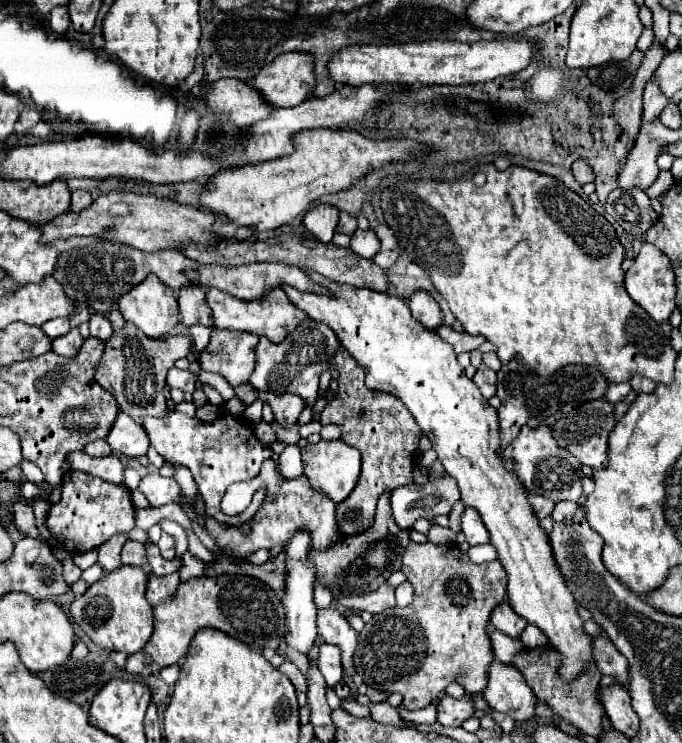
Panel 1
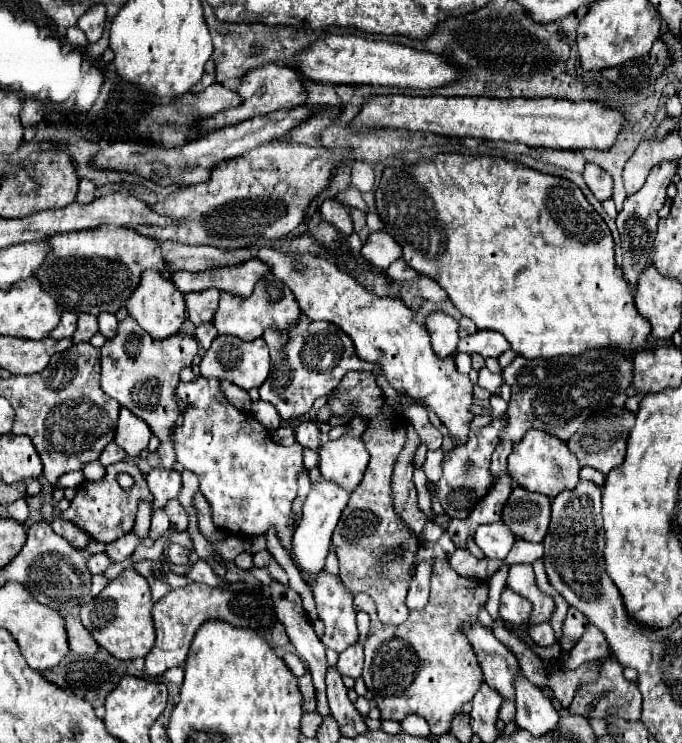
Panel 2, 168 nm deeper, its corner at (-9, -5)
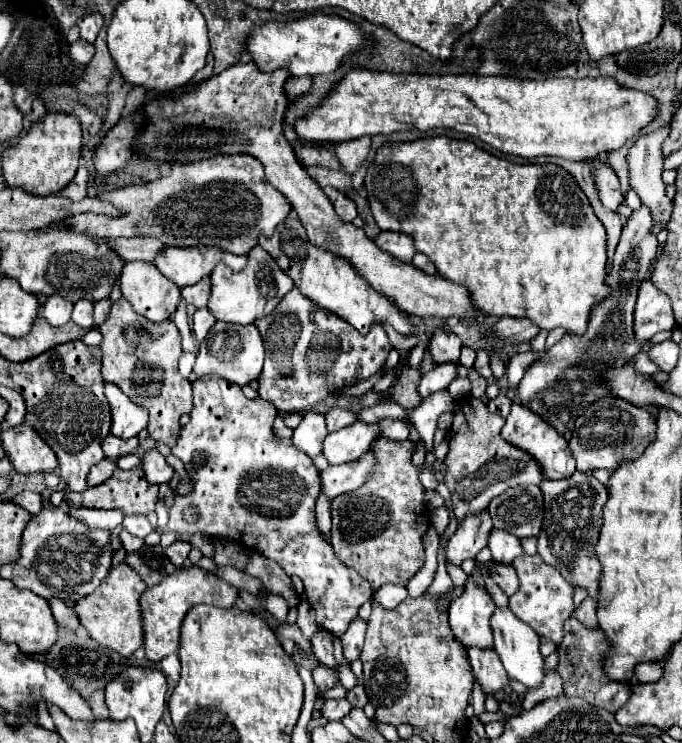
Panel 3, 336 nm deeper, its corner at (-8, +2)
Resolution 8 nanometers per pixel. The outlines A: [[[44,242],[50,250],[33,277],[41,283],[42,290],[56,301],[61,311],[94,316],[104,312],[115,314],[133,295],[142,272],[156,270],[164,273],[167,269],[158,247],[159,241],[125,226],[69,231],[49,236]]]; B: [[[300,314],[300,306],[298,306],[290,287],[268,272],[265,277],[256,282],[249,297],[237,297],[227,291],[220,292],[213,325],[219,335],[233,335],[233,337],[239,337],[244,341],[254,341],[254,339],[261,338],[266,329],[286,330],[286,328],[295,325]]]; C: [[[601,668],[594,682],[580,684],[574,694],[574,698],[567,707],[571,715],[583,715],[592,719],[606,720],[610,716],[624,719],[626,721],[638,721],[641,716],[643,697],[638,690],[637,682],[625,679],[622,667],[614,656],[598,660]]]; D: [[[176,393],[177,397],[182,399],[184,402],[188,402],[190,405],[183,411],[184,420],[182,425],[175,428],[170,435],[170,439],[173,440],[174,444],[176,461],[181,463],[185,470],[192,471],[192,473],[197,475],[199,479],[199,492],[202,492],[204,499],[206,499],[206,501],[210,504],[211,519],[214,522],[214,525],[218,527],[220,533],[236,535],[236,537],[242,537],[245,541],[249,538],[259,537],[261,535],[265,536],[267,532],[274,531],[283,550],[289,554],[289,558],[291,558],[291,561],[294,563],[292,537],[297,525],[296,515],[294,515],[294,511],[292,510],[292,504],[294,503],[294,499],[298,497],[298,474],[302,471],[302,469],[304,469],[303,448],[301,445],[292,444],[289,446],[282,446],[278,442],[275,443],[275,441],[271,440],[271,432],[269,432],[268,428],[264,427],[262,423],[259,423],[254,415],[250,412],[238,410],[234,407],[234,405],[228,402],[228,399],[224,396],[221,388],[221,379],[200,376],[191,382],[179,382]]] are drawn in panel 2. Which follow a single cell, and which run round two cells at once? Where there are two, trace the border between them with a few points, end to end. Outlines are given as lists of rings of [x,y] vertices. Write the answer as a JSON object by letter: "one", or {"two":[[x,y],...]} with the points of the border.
{"A":"one","B":"one","C":"one","D":"one"}

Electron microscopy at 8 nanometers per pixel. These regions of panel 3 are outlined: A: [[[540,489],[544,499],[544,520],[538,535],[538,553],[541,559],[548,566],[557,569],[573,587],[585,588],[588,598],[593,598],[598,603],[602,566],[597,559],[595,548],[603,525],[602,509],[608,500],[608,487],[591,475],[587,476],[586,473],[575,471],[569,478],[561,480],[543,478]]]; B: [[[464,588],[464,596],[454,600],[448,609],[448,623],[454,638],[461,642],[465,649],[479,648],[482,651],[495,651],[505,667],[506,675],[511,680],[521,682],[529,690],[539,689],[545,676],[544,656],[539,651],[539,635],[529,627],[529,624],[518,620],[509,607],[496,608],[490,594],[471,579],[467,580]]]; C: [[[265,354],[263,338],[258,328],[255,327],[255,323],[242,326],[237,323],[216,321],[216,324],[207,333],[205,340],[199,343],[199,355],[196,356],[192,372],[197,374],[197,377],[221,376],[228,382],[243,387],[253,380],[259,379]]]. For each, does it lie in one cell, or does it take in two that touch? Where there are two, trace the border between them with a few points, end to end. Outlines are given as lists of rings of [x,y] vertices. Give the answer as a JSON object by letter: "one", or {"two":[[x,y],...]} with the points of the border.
{"A":"one","B":{"two":[[496,608],[490,620],[494,650]]},"C":"one"}

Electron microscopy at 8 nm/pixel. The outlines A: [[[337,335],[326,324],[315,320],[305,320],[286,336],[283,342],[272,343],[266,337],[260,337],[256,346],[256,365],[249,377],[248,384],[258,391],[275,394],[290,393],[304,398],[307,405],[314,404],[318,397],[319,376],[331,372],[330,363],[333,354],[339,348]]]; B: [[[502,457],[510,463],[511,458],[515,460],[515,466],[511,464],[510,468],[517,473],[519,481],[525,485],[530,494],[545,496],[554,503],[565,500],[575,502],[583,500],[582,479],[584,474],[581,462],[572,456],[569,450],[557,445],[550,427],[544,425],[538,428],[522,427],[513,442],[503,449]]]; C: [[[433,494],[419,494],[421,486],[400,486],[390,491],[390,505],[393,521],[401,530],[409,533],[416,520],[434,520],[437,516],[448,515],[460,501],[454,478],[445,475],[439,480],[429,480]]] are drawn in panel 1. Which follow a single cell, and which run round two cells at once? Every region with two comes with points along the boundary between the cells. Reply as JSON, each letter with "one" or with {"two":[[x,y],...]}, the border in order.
{"A":"one","B":"one","C":"one"}

